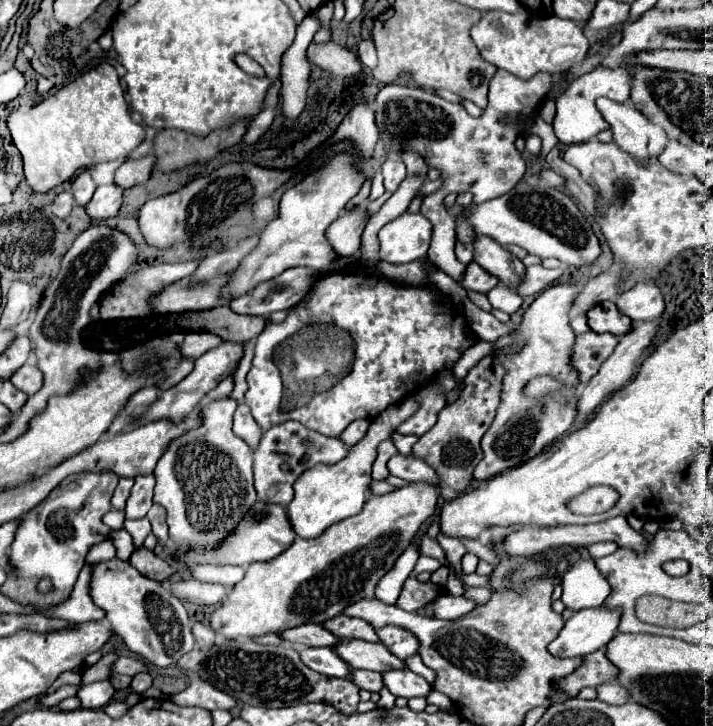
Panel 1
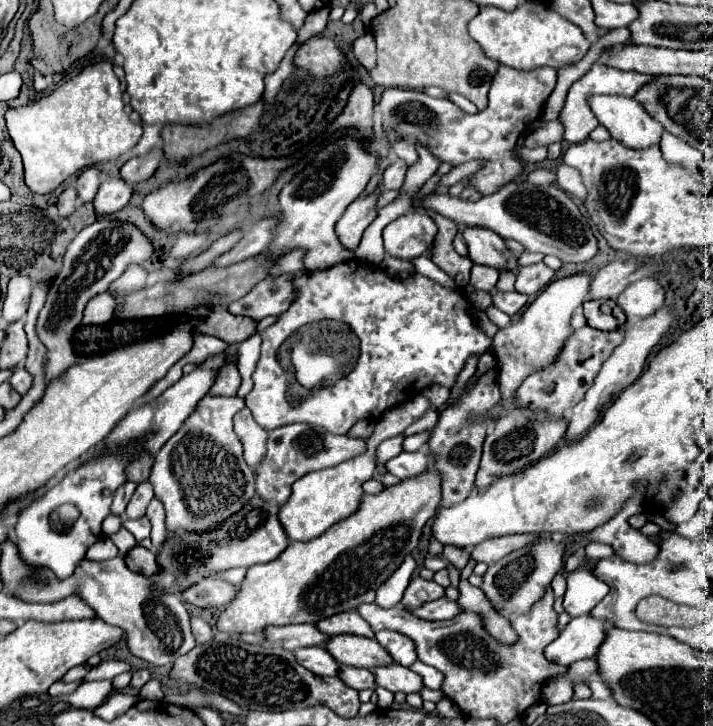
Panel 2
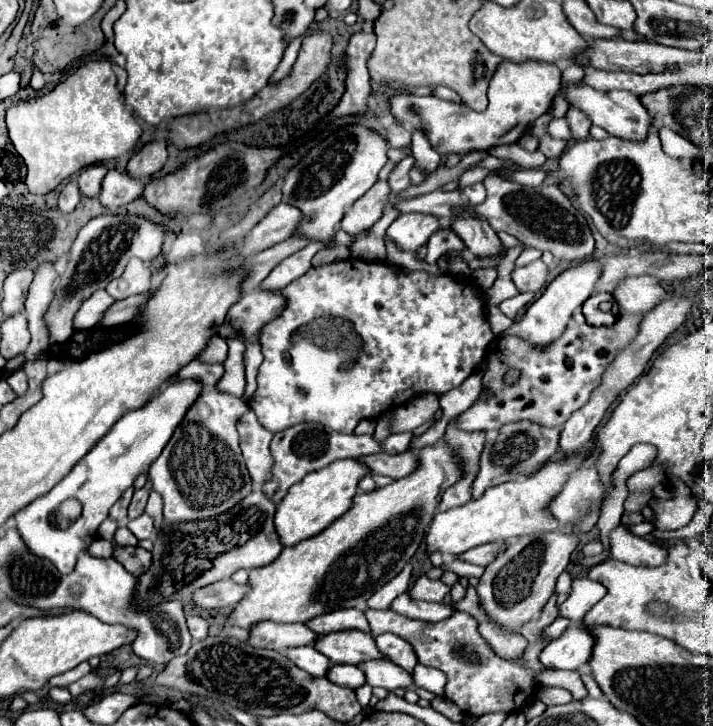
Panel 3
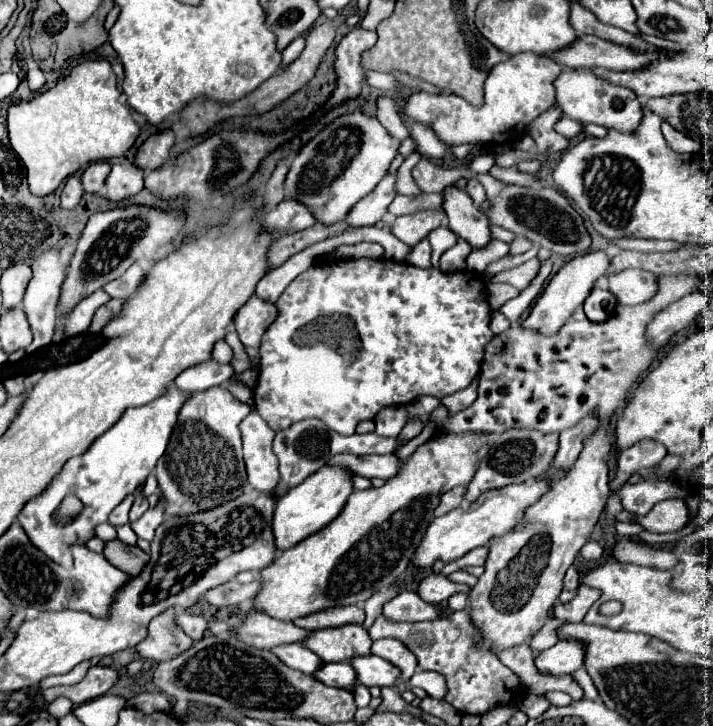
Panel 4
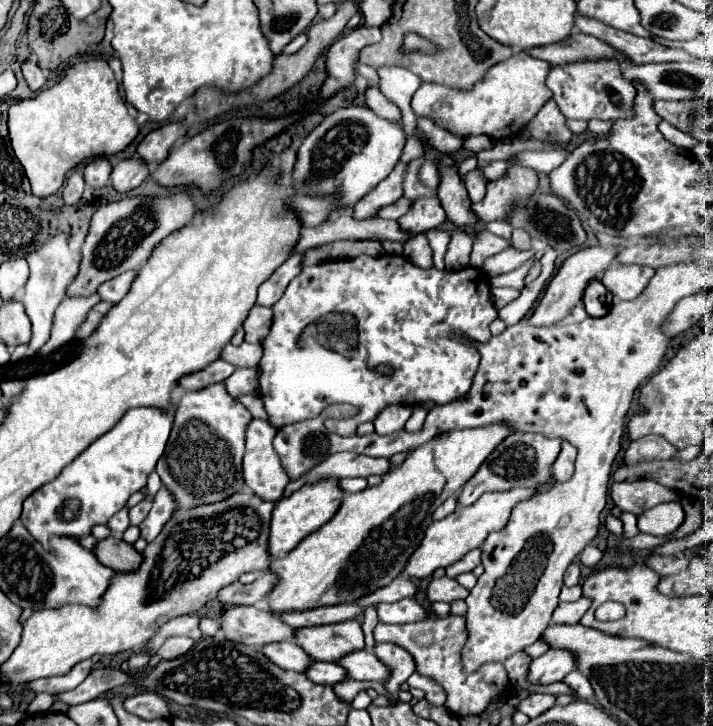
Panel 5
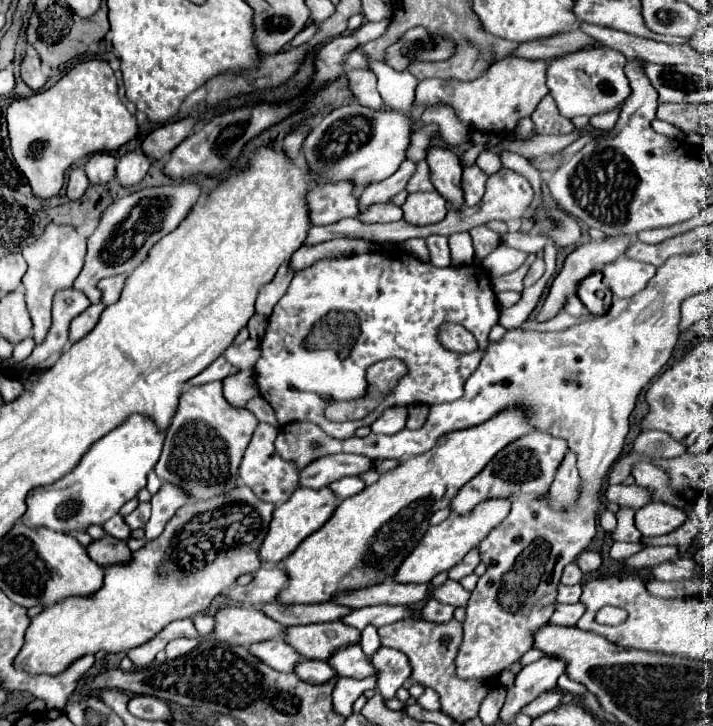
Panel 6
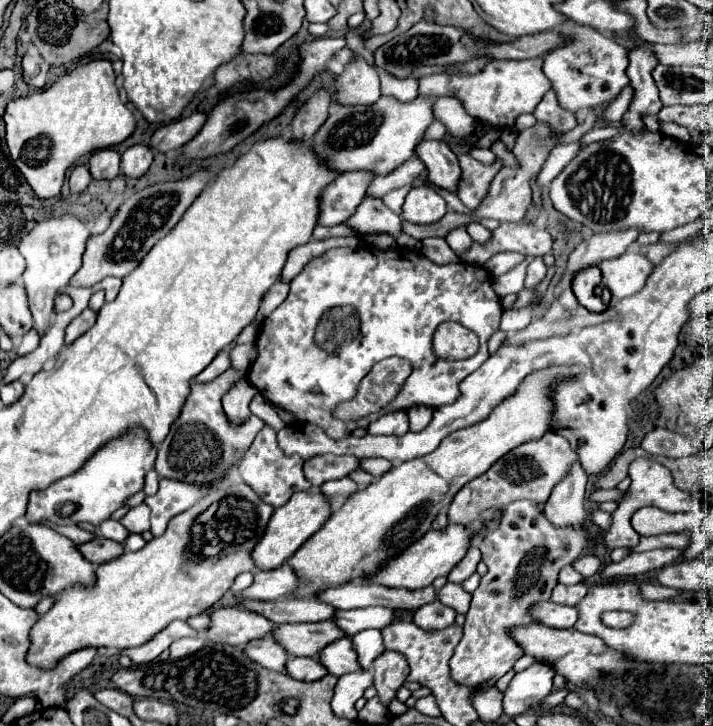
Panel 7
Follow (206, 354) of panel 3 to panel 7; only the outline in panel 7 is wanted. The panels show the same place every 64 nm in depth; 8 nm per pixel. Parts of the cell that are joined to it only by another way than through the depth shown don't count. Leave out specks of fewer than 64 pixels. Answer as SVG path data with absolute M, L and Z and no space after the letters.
M236 344L230 350L230 358L232 358L232 366L234 368L248 370L250 364L254 362L254 358L256 358L256 348L254 348L254 344L242 344L242 346Z

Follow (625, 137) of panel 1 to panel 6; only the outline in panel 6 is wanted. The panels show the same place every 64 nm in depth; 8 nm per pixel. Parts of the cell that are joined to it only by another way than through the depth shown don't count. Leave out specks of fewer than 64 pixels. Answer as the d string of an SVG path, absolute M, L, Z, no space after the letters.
M592 44L588 48L570 52L568 56L558 56L556 60L546 62L546 76L548 76L548 88L554 96L558 110L562 116L574 118L574 116L594 116L606 110L612 110L630 94L628 78L624 74L626 58L620 56L614 48L608 48L604 44Z

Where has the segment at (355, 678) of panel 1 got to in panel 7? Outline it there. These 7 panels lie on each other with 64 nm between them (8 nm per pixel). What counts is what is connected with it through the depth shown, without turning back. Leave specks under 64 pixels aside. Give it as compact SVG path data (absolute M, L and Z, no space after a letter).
M290 658L284 668L284 674L292 676L294 680L312 682L312 680L320 680L326 674L326 670L316 658Z

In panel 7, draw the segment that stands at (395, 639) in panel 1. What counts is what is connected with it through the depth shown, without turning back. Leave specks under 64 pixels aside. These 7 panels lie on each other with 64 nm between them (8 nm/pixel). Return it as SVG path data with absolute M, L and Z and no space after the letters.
M386 650L380 658L376 658L374 688L378 690L378 698L384 706L388 706L394 700L396 690L404 684L408 674L410 674L410 668L408 668L406 658L402 654Z

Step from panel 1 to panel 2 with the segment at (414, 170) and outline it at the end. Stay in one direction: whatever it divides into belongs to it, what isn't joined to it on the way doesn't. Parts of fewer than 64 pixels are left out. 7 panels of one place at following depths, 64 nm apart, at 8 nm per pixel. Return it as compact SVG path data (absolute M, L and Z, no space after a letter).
M396 140L392 144L392 150L396 152L398 158L402 158L406 164L414 164L418 160L418 154L414 150L414 144L408 142L408 140Z

